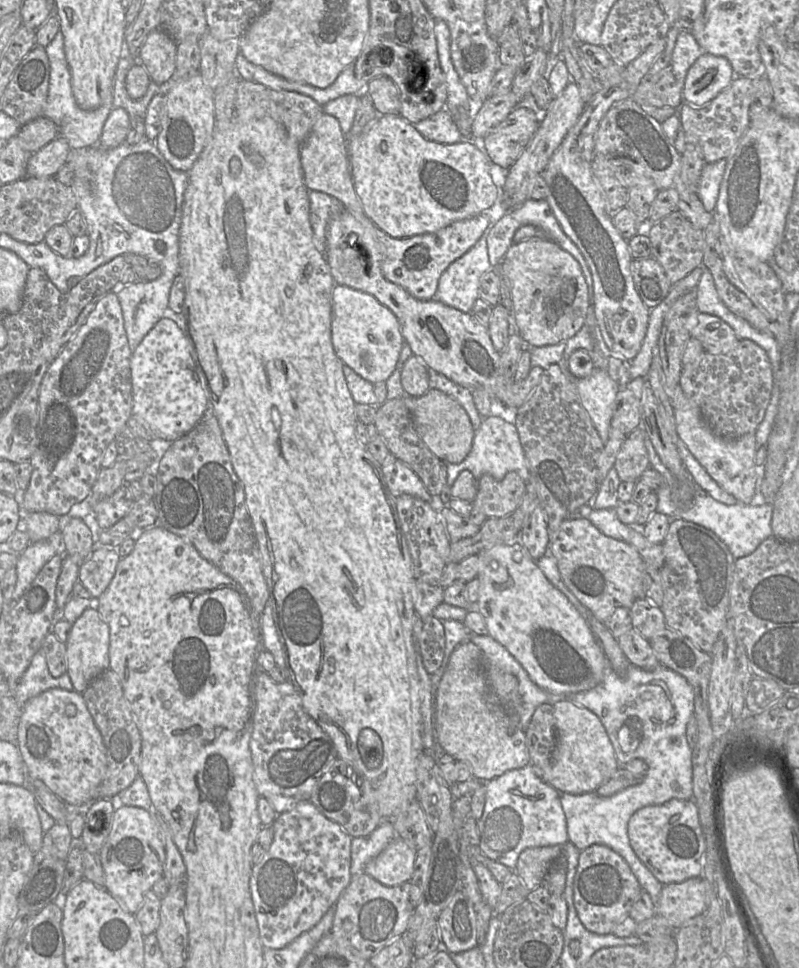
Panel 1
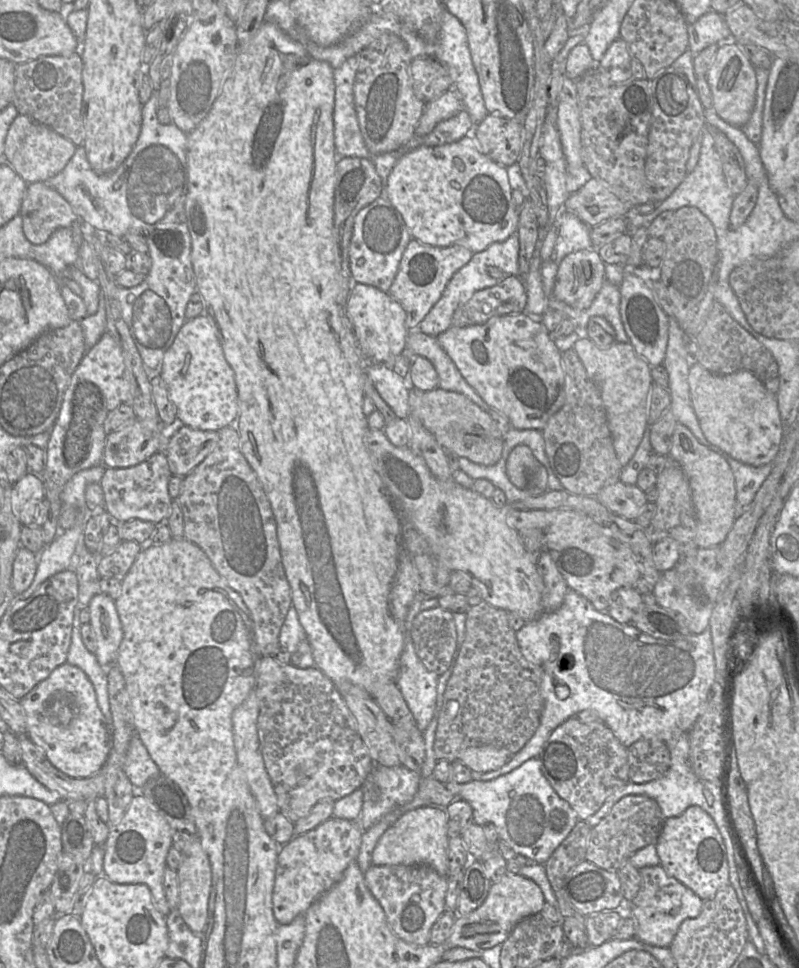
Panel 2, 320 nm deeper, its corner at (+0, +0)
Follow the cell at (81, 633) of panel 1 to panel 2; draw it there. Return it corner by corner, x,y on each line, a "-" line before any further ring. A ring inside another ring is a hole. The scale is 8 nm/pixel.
104,593
92,597
88,605
95,637
95,656
102,667
116,665
116,657
123,639
122,624
115,600

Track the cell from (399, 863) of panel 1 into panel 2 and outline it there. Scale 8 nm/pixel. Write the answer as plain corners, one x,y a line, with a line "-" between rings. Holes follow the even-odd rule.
422,806
402,815
379,839
372,854
374,866
426,865
439,875
449,876
448,863
448,815
446,808

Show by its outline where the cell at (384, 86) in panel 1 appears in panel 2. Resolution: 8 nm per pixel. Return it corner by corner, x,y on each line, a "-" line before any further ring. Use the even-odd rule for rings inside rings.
417,57
411,61
410,73
415,94
423,102
431,102
453,88
446,66
433,57

